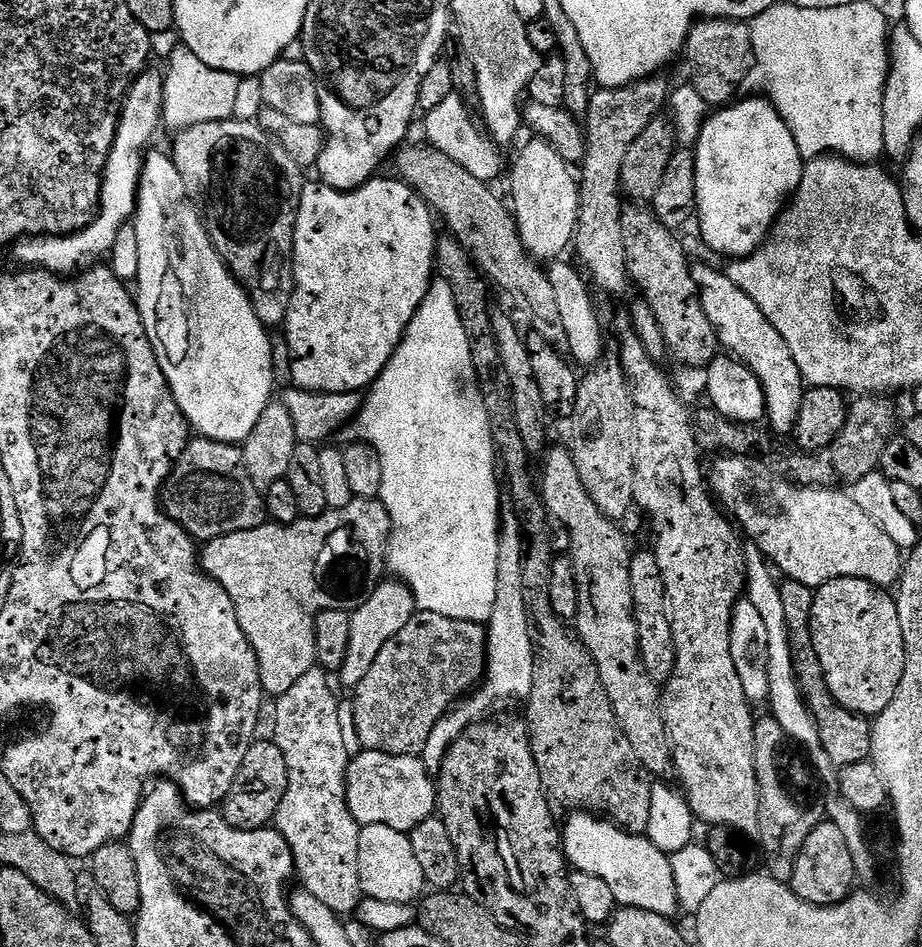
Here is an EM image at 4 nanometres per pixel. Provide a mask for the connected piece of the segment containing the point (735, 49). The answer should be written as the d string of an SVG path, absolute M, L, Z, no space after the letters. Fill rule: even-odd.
M698 20L690 30L686 57L692 67L692 88L710 106L727 106L737 99L746 78L752 72L754 42L752 29L743 20Z

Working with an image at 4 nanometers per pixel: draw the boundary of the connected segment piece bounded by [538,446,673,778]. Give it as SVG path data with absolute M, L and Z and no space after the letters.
M549 447L543 453L544 477L538 480L541 496L548 507L549 517L557 525L565 527L570 534L572 548L570 555L574 562L574 574L578 578L578 614L574 621L575 631L586 646L586 650L596 660L598 674L602 678L602 686L606 686L606 694L610 698L610 706L614 706L614 714L626 734L630 738L630 746L634 746L634 754L642 762L642 766L653 777L664 778L673 771L672 747L666 734L666 722L660 713L661 685L656 684L646 674L642 666L642 658L638 650L638 626L634 614L634 594L630 586L630 562L634 555L633 549L628 549L628 540L620 533L621 525L615 520L606 518L602 510L582 486L582 474L578 474L578 466L574 466L574 458L567 447Z

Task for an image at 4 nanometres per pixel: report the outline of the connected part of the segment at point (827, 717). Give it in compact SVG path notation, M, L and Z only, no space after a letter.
M785 579L780 584L782 594L782 607L786 613L786 630L790 654L794 658L794 674L798 686L804 695L804 701L818 726L818 734L826 754L830 754L830 762L834 766L845 768L851 764L857 764L868 760L872 755L872 724L863 716L846 710L837 704L830 694L830 686L824 677L822 662L818 662L818 654L814 650L812 641L812 607L814 606L813 589L807 588L802 582Z

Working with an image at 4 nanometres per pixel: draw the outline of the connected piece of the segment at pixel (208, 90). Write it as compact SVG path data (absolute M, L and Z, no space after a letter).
M183 46L176 48L174 54L167 57L166 64L168 64L168 72L166 71L164 76L164 115L162 117L165 129L183 130L190 126L198 126L202 122L233 119L234 102L238 95L241 77L234 75L233 72L223 72L206 66L206 62L202 62L202 58L198 58L198 54L194 54Z

